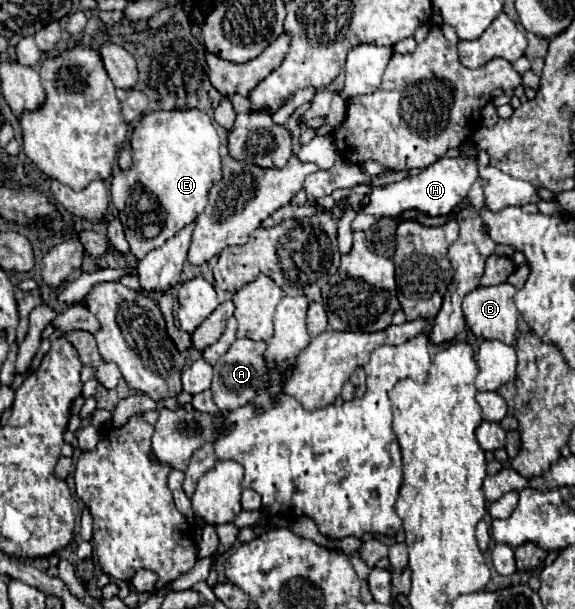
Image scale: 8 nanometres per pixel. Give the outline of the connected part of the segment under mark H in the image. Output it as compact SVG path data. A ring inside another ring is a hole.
M443 158L441 162L431 164L427 170L423 170L419 176L413 178L405 178L399 182L391 182L385 186L373 186L373 184L359 184L353 188L345 188L345 190L335 190L331 196L327 198L319 198L319 200L307 200L305 190L299 190L293 198L291 204L293 206L317 206L321 210L331 210L335 206L339 206L343 212L347 210L363 210L365 214L371 214L375 218L397 218L401 212L405 210L419 210L425 212L429 216L445 216L449 212L453 212L453 208L457 208L465 198L469 188L473 186L473 182L477 180L477 162L475 160L465 160L465 158Z

